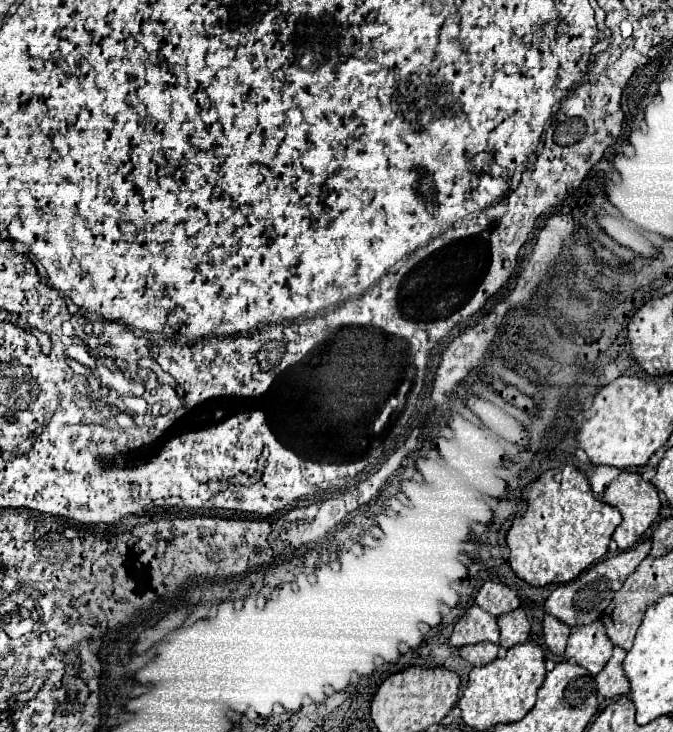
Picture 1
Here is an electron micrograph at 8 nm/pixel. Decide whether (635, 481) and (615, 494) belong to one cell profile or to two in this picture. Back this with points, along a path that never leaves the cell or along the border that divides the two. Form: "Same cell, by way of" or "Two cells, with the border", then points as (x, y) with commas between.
Same cell, by way of (622, 486)

